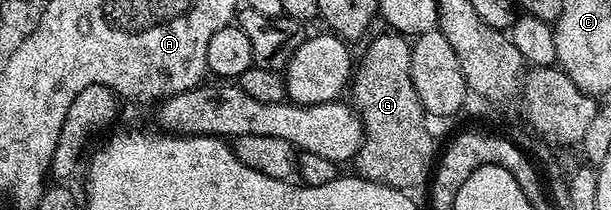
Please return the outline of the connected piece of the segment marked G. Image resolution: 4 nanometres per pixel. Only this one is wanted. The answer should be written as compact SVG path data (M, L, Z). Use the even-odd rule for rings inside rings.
M384 31L365 49L365 54L359 57L355 72L351 78L351 104L357 110L361 119L361 128L365 137L355 158L356 176L386 185L392 189L414 191L430 180L435 168L435 149L433 153L433 133L429 130L430 122L424 107L419 103L419 95L415 95L415 83L411 83L411 51L413 46L410 38L396 32Z

